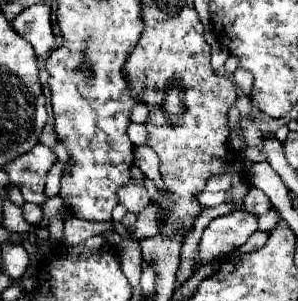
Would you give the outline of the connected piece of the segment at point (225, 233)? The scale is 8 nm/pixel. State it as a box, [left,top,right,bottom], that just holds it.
[196,211,258,265]

